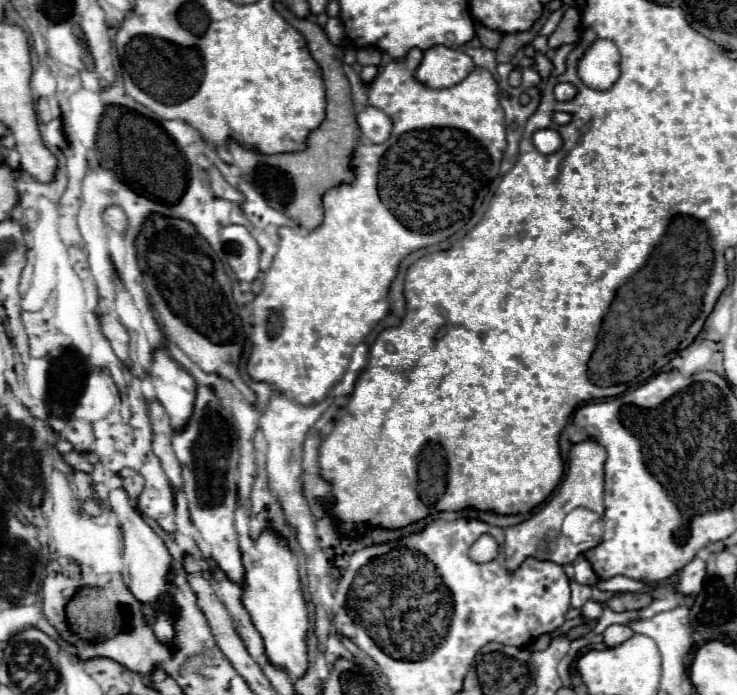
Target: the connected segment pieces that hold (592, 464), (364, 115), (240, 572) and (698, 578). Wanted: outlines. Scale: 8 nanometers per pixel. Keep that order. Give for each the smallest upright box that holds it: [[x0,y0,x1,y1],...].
[[505,440,607,570],[357,106,393,144],[173,386,245,586],[677,558,705,596]]

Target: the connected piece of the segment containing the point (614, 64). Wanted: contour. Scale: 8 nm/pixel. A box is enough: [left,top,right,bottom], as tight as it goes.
[577,38,619,90]

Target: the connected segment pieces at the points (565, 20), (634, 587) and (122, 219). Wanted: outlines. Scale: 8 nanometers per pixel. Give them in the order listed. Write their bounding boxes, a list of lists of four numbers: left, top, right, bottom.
[[549,6,579,50],[597,576,651,592],[103,206,127,234]]

